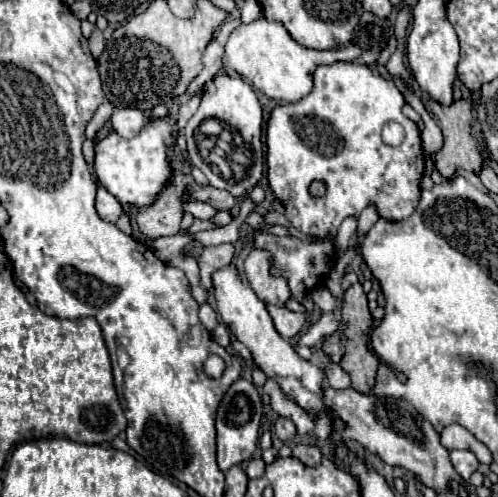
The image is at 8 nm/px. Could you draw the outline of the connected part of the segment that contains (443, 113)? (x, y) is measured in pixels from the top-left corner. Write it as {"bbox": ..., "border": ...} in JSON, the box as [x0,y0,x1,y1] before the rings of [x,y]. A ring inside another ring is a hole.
{"bbox":[428,98,482,178],"border":[[[430,98],[428,106],[430,106],[430,112],[432,112],[434,120],[438,122],[438,126],[442,128],[442,134],[444,134],[444,144],[434,156],[434,164],[436,164],[438,172],[442,174],[442,178],[450,178],[456,172],[456,168],[464,168],[464,170],[478,174],[482,170],[482,156],[478,150],[478,142],[474,140],[474,136],[470,132],[470,122],[472,122],[470,104],[466,100],[456,100],[450,106],[442,106]]]}

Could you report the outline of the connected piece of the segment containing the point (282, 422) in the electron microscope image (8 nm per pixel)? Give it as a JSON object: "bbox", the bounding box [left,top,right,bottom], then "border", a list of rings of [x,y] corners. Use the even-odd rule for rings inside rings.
{"bbox":[274,418,296,442],"border":[[[278,418],[274,424],[274,430],[282,442],[290,442],[296,436],[296,426],[290,418]]]}

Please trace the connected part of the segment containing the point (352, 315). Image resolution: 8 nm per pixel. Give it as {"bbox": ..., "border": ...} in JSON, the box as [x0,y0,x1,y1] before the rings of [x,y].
{"bbox":[322,284,380,394],"border":[[[352,284],[344,292],[344,302],[342,302],[342,324],[334,334],[330,334],[324,340],[322,350],[330,356],[332,362],[336,362],[352,380],[352,388],[358,390],[360,394],[366,394],[374,382],[376,382],[376,370],[380,366],[378,356],[368,348],[368,330],[372,326],[372,316],[368,310],[368,300],[362,290],[362,284]]]}

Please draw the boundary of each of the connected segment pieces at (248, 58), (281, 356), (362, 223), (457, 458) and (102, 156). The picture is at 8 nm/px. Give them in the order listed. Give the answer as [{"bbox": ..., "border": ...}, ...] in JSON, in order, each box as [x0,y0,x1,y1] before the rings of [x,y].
[{"bbox":[224,18,362,102],"border":[[[258,18],[250,24],[240,24],[228,38],[224,46],[226,64],[236,70],[246,82],[250,82],[256,90],[262,94],[274,98],[276,102],[298,102],[298,98],[304,98],[312,90],[312,74],[316,66],[330,64],[338,60],[358,60],[362,54],[362,48],[356,44],[350,44],[350,48],[338,48],[338,50],[310,50],[306,46],[300,46],[284,28],[282,22],[270,22],[266,18]]]},{"bbox":[212,264,324,418],"border":[[[228,264],[212,274],[212,284],[214,284],[214,296],[216,296],[216,306],[218,314],[230,328],[230,332],[252,352],[254,360],[258,362],[260,370],[268,376],[274,378],[280,388],[290,394],[290,398],[302,406],[312,418],[316,418],[316,412],[322,410],[322,390],[324,390],[324,374],[318,366],[314,366],[308,360],[302,360],[296,350],[290,346],[288,340],[284,340],[276,328],[274,322],[266,310],[266,304],[250,290],[250,286],[240,278],[238,268],[234,264]]]},{"bbox":[358,204,380,238],"border":[[[370,204],[370,206],[366,206],[366,208],[362,210],[362,214],[358,216],[358,232],[360,232],[360,238],[370,230],[370,226],[376,224],[378,218],[380,218],[380,216],[378,216],[378,210],[376,210],[374,204]]]},{"bbox":[450,450,478,480],"border":[[[452,450],[450,452],[450,458],[452,458],[452,466],[454,470],[464,478],[468,480],[476,470],[478,470],[478,458],[470,452],[470,450]]]},{"bbox":[94,120,174,208],"border":[[[158,120],[150,122],[146,130],[142,130],[132,140],[118,136],[116,132],[108,134],[104,140],[94,144],[94,172],[98,184],[106,188],[120,204],[134,204],[138,208],[150,206],[158,196],[158,190],[166,186],[170,180],[170,160],[166,154],[166,146],[174,134],[174,120]]]}]

